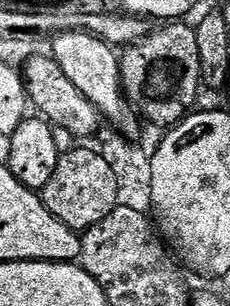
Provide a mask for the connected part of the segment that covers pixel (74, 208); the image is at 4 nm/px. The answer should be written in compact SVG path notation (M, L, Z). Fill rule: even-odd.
M75 147L70 153L61 155L54 177L40 193L51 215L58 217L77 233L83 233L100 224L116 210L120 203L122 186L115 166L105 161L97 150L81 147Z

